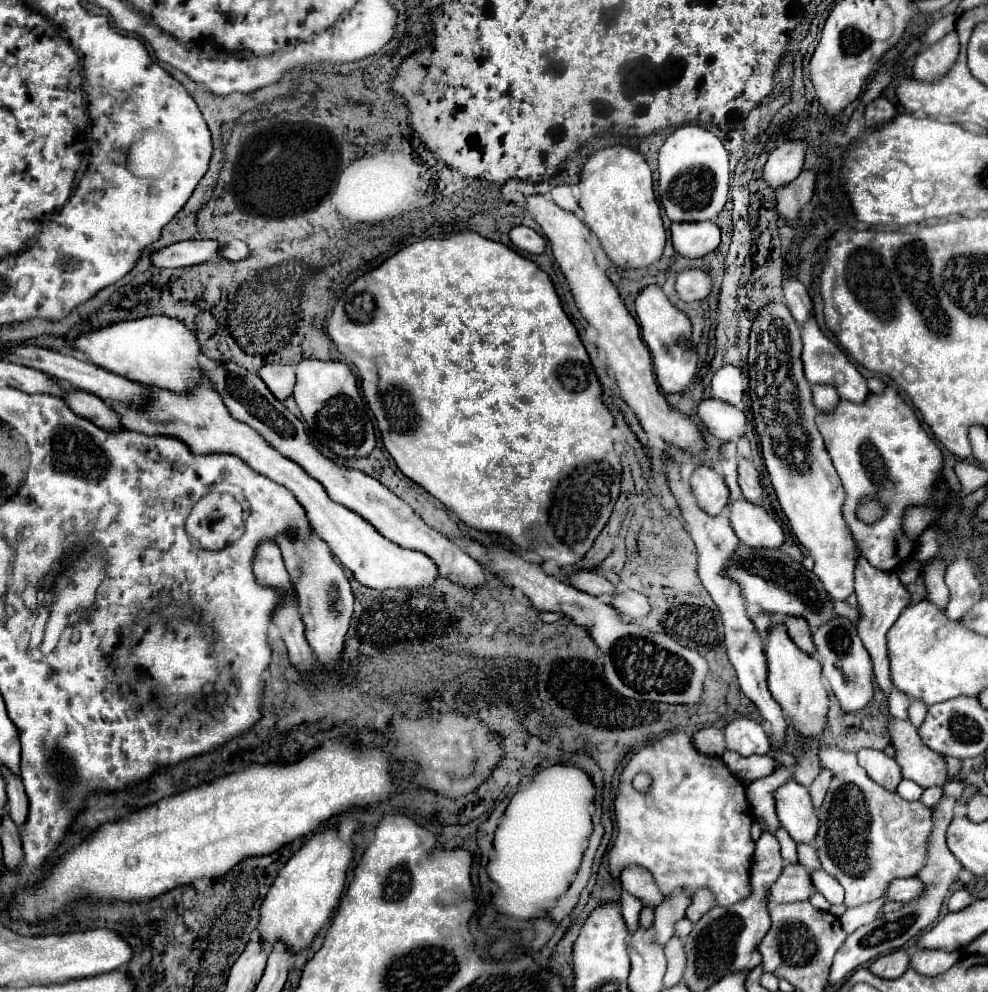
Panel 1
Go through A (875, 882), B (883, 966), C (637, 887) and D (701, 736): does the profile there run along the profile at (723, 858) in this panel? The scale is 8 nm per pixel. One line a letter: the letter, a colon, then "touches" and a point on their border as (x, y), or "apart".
A: apart
B: apart
C: touches (647, 870)
D: touches (700, 751)

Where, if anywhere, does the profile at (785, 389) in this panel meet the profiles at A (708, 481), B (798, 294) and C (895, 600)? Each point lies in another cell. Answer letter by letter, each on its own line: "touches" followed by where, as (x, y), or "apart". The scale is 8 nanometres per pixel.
A: apart
B: touches (791, 313)
C: touches (853, 572)

